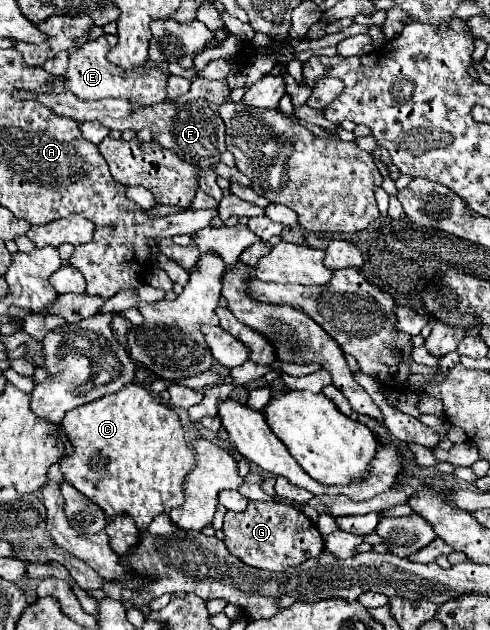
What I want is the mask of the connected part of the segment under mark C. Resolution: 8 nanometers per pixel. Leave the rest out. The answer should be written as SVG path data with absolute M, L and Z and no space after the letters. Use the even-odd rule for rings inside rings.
M128 384L94 404L66 412L62 428L66 428L66 436L74 444L74 456L62 464L64 476L98 504L108 520L126 514L140 530L146 530L154 516L182 506L184 482L196 458L186 444L178 414L156 402L144 386Z

